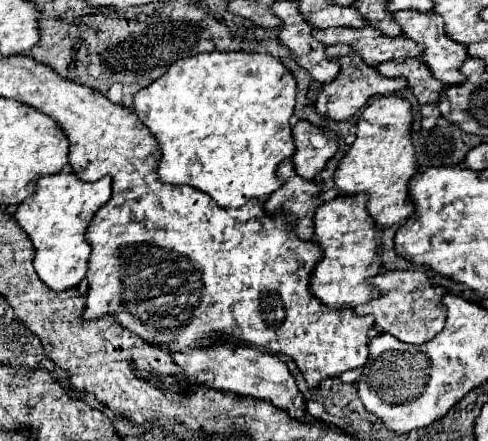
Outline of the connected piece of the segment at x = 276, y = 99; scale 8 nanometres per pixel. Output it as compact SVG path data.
M203 52L203 54L195 54L191 58L185 58L185 60L177 60L159 80L155 80L147 88L139 90L133 96L133 106L131 106L131 110L139 116L139 120L151 130L151 134L159 142L159 148L161 148L161 158L159 158L159 166L157 166L159 180L165 184L193 186L193 188L209 194L221 208L239 208L251 198L265 202L269 194L279 190L279 186L283 182L277 180L275 168L281 160L291 158L295 152L295 148L293 148L295 144L293 144L293 136L291 136L291 124L289 124L293 108L295 108L295 80L289 74L289 70L279 62L279 58L273 58L267 54L247 54L247 52Z

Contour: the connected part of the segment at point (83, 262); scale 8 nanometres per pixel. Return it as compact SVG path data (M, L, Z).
M59 172L55 176L43 176L37 184L35 196L17 206L15 220L35 246L35 272L51 290L61 292L75 288L85 278L91 246L83 234L95 212L109 200L109 196L109 176L97 182L83 182L73 172Z

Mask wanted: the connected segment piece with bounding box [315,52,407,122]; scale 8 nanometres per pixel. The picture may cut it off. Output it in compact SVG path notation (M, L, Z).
M349 52L349 54L339 56L335 60L337 64L341 64L341 70L339 70L339 74L337 74L337 78L333 82L329 82L329 84L323 86L323 90L321 90L321 94L319 94L317 102L315 102L317 114L321 114L325 118L331 118L335 122L349 120L371 96L377 96L377 94L393 94L393 92L397 92L397 90L401 90L401 88L407 86L403 78L385 78L375 68L367 66L361 60L353 60L351 56L353 54Z

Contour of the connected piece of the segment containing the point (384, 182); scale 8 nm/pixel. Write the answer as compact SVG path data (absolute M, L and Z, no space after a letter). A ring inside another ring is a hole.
M397 96L375 98L357 120L355 142L335 170L335 188L343 194L367 194L367 210L379 228L399 224L413 214L407 182L417 172L415 150L409 136L411 104Z

